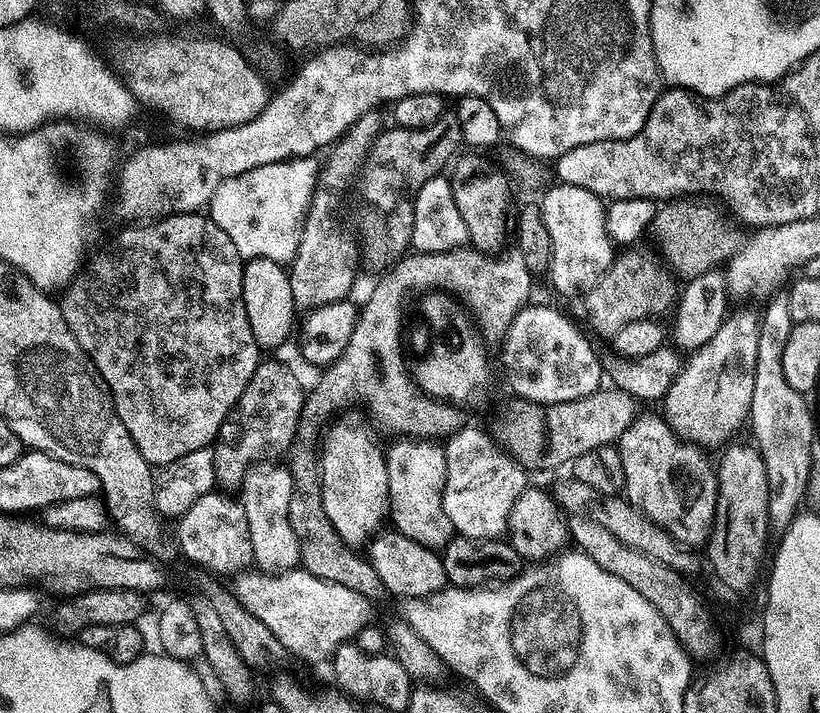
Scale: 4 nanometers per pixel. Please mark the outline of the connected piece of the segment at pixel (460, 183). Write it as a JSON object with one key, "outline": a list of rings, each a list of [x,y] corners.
{"outline":[[[461,155],[450,168],[454,203],[458,205],[458,214],[462,214],[462,222],[466,222],[468,244],[478,252],[496,254],[507,245],[504,244],[507,240],[509,243],[514,232],[511,188],[513,185],[510,183],[509,177],[497,165],[496,169],[484,157],[487,155],[468,155],[472,156]]]}

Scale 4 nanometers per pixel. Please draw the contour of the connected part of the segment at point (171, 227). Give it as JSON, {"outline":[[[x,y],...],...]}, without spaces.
{"outline":[[[183,212],[181,216],[167,216],[165,220],[124,226],[124,229],[113,238],[112,245],[105,252],[98,253],[92,261],[90,260],[76,273],[76,279],[63,289],[64,300],[59,301],[59,306],[66,318],[66,326],[70,326],[74,338],[78,338],[78,346],[86,350],[98,374],[102,374],[112,395],[118,418],[122,418],[122,426],[126,426],[142,458],[150,466],[163,466],[172,464],[194,450],[209,447],[221,435],[224,419],[231,414],[232,407],[238,402],[238,398],[242,398],[242,390],[246,390],[246,382],[254,378],[254,370],[260,365],[262,359],[262,349],[254,340],[250,318],[247,317],[246,306],[243,305],[245,259],[240,256],[229,235],[224,230],[220,230],[207,215]]]}

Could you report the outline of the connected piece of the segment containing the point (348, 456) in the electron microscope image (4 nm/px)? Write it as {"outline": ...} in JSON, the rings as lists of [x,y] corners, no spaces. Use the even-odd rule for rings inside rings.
{"outline":[[[340,424],[337,428],[329,427],[328,441],[324,444],[324,456],[319,457],[320,493],[322,506],[326,506],[326,518],[334,522],[338,538],[357,550],[364,547],[385,527],[388,516],[388,479],[386,478],[386,452],[379,448],[360,428],[347,428]]]}

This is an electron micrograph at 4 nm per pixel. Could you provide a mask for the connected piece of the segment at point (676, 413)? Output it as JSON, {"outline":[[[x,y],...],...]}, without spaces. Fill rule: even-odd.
{"outline":[[[729,311],[722,326],[718,326],[718,334],[714,334],[714,338],[706,342],[706,346],[697,348],[683,361],[680,372],[662,401],[662,415],[681,440],[687,440],[689,444],[695,444],[704,450],[719,449],[729,443],[732,438],[730,436],[743,422],[745,425],[754,398],[754,366],[758,366],[759,329],[760,316],[757,313]]]}

